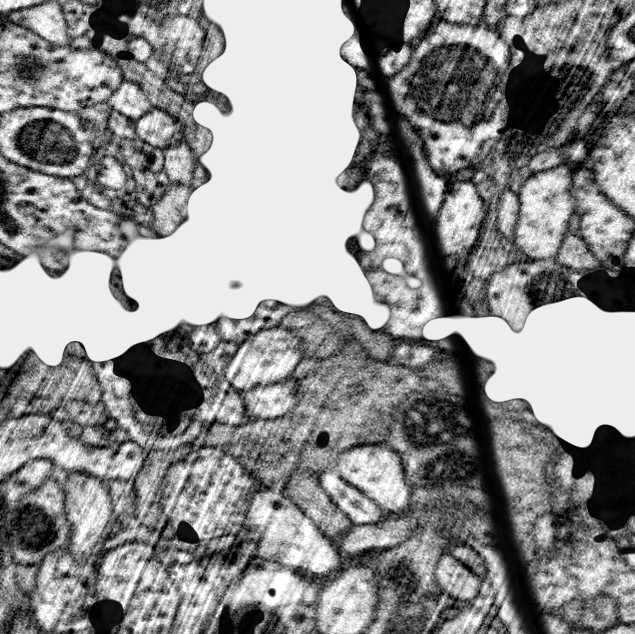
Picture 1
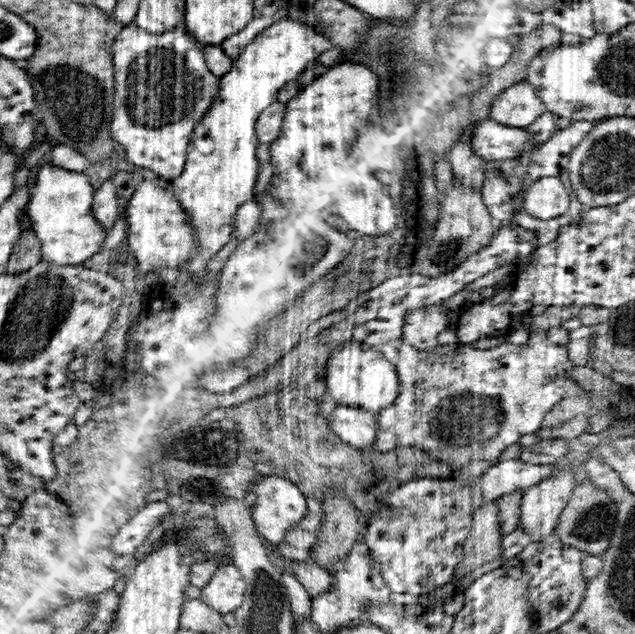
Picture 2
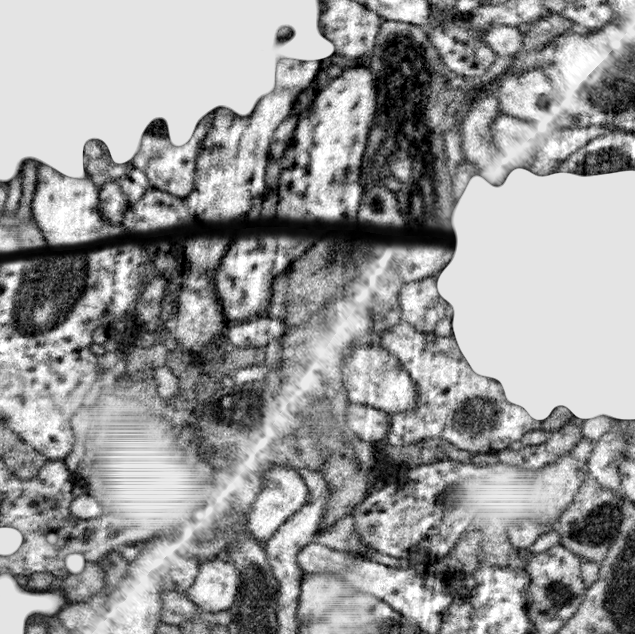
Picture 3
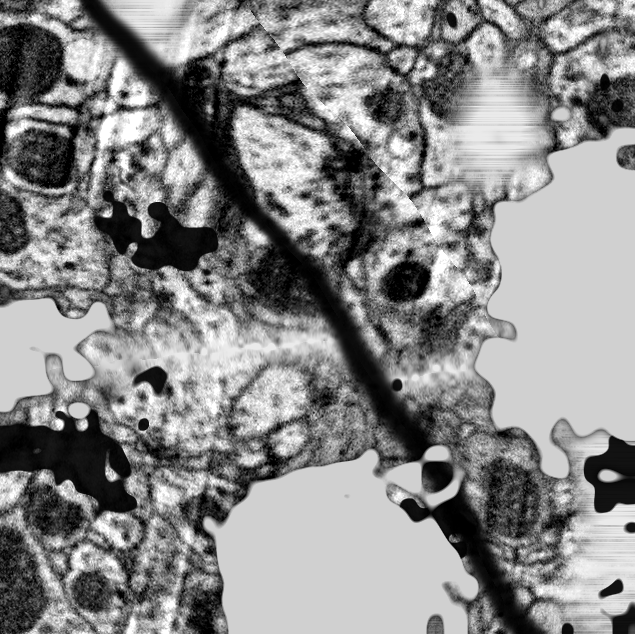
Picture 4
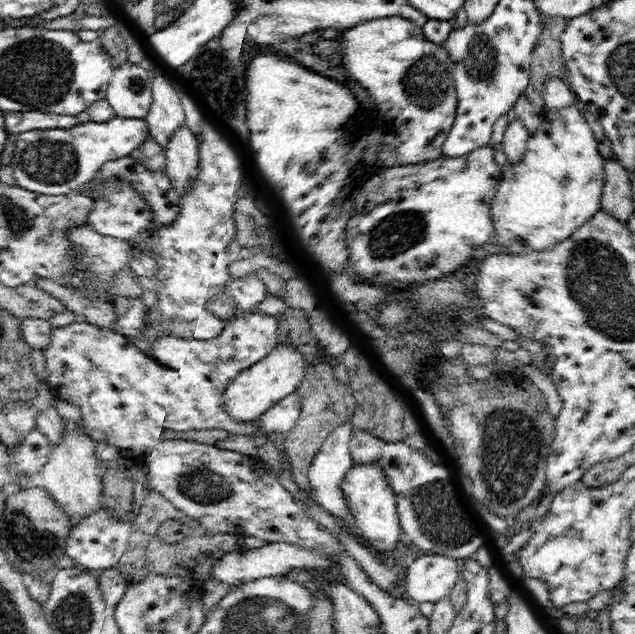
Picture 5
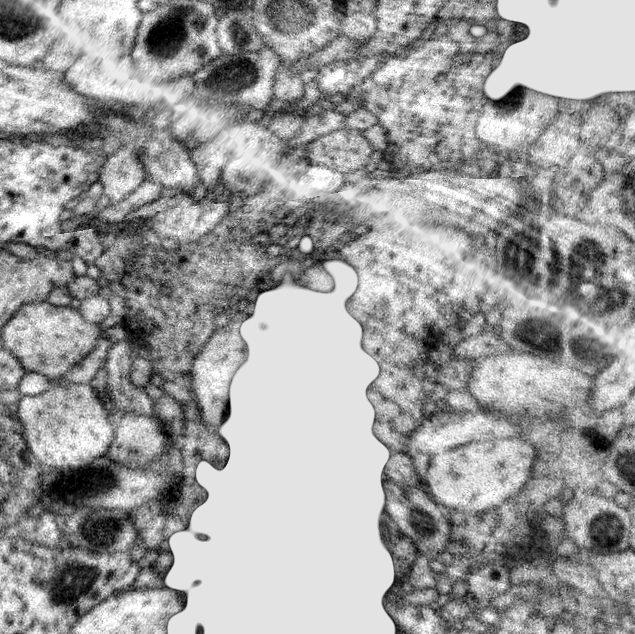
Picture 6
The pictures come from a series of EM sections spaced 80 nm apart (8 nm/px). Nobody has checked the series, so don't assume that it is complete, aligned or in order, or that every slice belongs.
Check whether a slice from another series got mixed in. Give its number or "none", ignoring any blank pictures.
6

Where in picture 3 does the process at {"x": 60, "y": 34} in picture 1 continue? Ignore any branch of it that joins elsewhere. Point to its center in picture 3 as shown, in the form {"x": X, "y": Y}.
{"x": 624, "y": 2}

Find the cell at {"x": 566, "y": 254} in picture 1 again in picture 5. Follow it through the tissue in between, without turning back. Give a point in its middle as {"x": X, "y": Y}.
{"x": 618, "y": 202}

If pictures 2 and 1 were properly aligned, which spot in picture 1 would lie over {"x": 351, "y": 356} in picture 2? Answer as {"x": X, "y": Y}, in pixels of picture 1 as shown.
{"x": 271, "y": 348}

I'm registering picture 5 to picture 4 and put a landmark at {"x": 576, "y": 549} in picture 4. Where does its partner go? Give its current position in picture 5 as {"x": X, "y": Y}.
{"x": 565, "y": 523}

